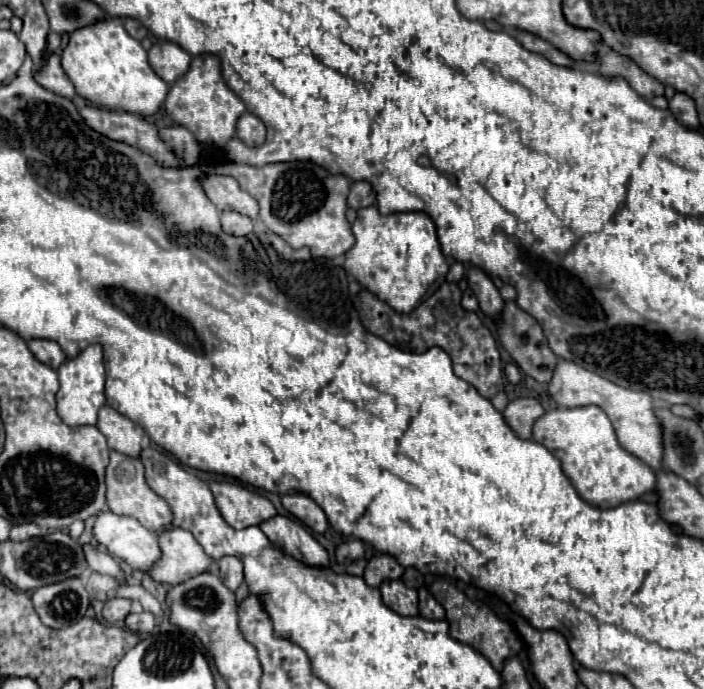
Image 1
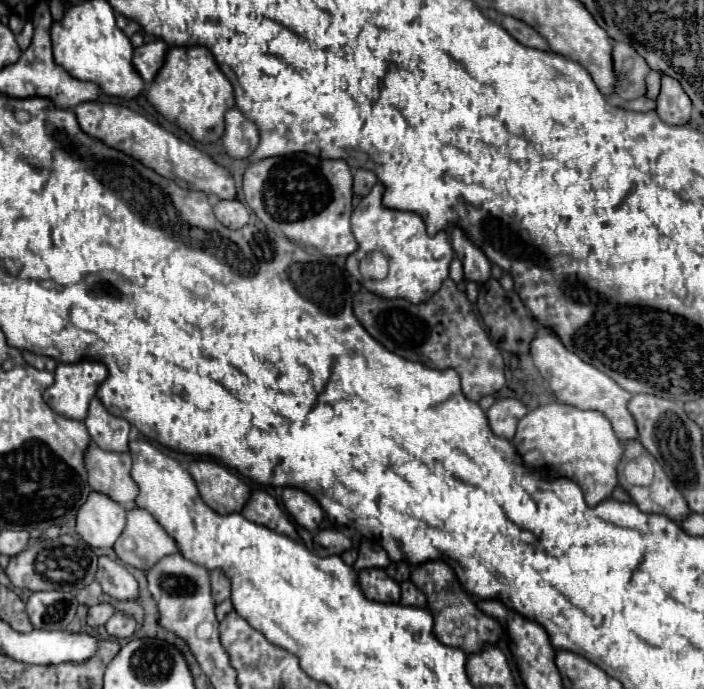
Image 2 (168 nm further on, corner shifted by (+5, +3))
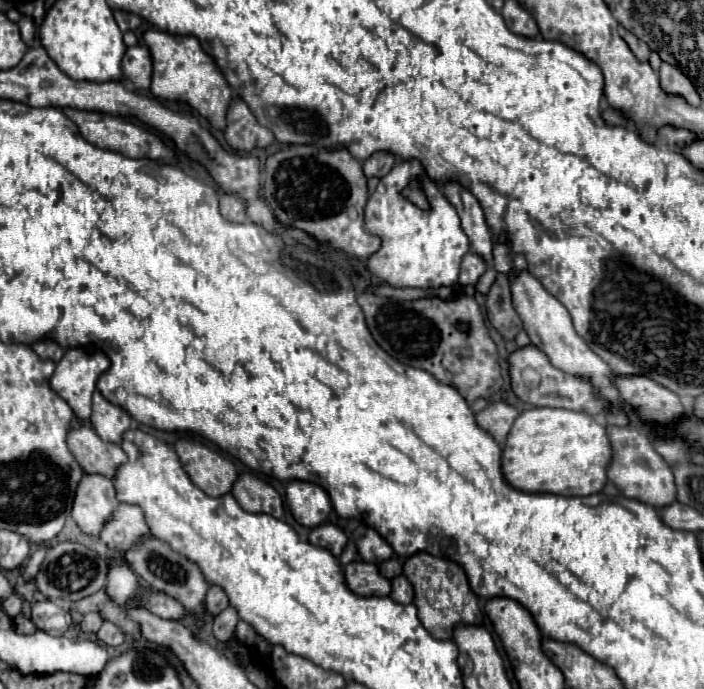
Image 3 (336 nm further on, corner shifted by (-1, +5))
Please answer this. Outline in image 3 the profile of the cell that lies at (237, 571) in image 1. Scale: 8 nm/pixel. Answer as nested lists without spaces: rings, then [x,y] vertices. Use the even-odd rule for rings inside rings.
[[[210,585],[208,595],[206,595],[206,609],[208,609],[208,613],[210,613],[210,615],[218,615],[218,613],[224,611],[228,605],[230,605],[230,603],[228,603],[228,597],[226,597],[224,589],[218,587],[218,585]]]

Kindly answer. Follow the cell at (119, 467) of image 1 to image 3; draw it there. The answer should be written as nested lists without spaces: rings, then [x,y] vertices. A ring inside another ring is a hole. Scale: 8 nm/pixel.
[[[82,421],[80,429],[68,433],[68,447],[88,475],[104,475],[114,479],[118,467],[128,461],[124,449],[102,441],[94,433],[90,421]]]

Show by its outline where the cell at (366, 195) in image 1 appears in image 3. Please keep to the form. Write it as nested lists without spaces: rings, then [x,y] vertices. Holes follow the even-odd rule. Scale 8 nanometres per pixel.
[[[374,153],[370,159],[366,159],[362,163],[362,169],[364,169],[364,175],[370,179],[370,177],[378,177],[382,179],[384,175],[390,173],[390,169],[396,165],[396,159],[394,155],[390,153]]]

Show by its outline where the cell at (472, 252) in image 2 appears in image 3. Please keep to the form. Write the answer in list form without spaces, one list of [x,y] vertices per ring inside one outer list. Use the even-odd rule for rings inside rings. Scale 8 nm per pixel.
[[[446,183],[444,185],[444,197],[454,205],[458,211],[460,223],[464,233],[470,239],[470,247],[476,255],[480,255],[488,265],[492,261],[492,239],[490,231],[484,221],[482,207],[478,205],[478,199],[458,183]]]

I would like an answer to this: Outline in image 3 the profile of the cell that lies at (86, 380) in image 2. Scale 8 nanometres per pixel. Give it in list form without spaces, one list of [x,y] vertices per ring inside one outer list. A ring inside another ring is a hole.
[[[68,349],[50,379],[52,391],[72,407],[78,419],[90,417],[98,377],[110,369],[110,359],[104,353],[90,351],[92,349]]]

